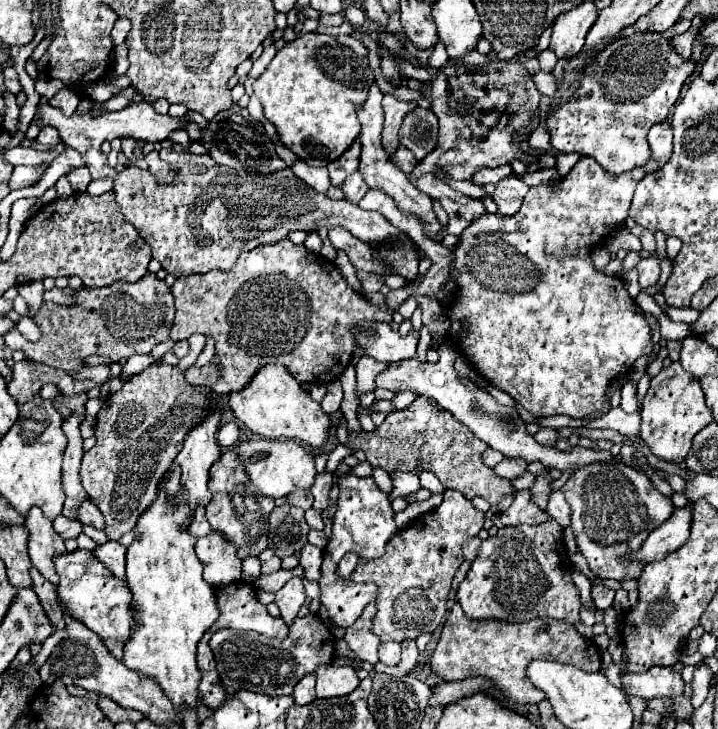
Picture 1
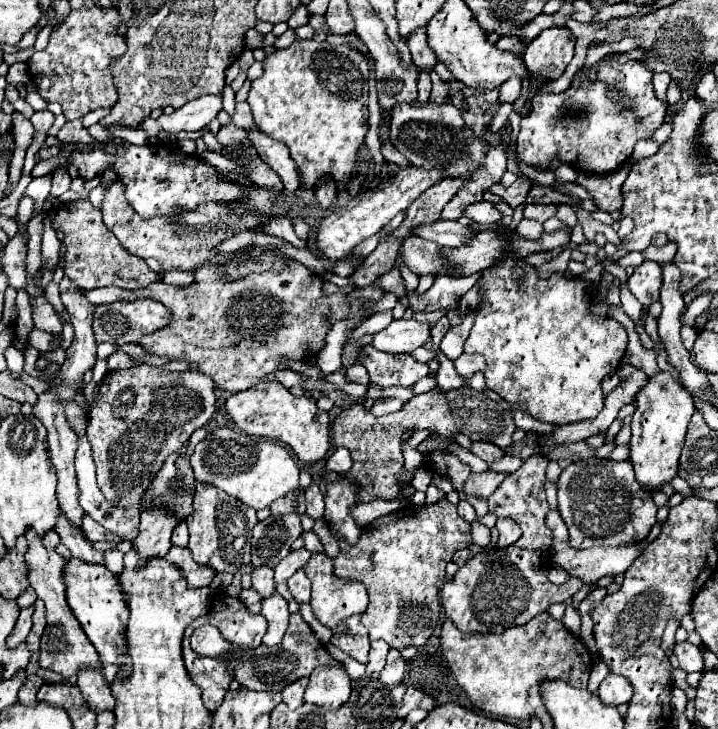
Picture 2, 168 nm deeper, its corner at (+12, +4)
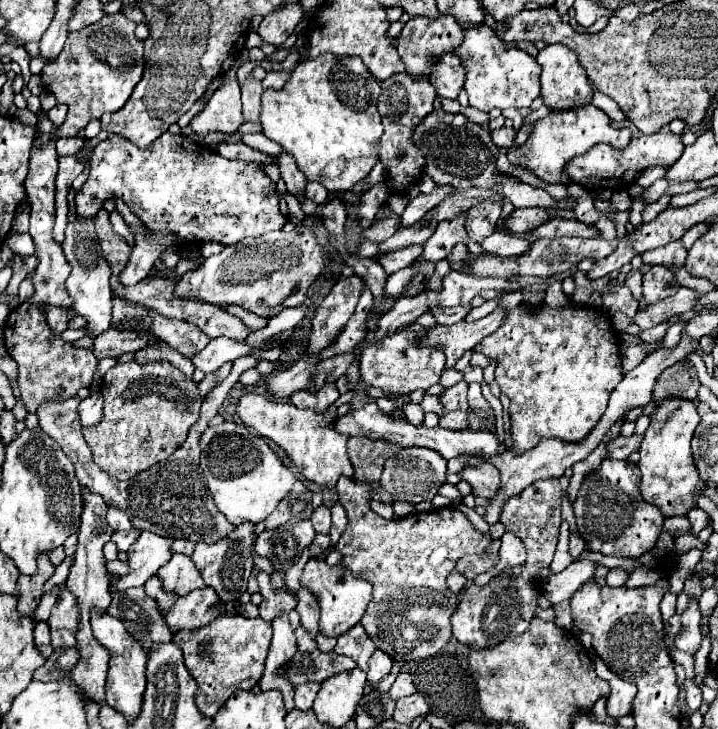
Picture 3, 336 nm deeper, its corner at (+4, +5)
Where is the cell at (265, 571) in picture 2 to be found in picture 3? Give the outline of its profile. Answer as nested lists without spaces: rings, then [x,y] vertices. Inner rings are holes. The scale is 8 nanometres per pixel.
[[[266,572],[258,574],[258,584],[260,584],[262,598],[264,598],[264,602],[258,606],[258,610],[260,610],[260,618],[264,618],[266,622],[272,622],[280,614],[290,614],[296,608],[294,596],[290,596],[286,590],[282,590],[282,592],[272,590],[270,578]]]

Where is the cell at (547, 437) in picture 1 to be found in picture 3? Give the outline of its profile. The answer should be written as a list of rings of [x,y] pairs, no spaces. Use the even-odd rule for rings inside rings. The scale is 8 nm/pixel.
[[[632,434],[632,436],[620,436],[620,438],[616,438],[614,442],[610,442],[608,444],[608,452],[610,452],[610,456],[612,458],[628,458],[632,452],[636,452],[638,448],[640,448],[640,442],[642,442],[642,438],[644,436],[640,436],[640,434]]]

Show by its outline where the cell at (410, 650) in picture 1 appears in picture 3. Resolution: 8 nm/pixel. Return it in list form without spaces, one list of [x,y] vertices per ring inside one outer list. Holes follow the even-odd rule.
[[[398,674],[396,682],[394,682],[392,688],[390,688],[390,698],[392,698],[392,700],[398,700],[398,698],[410,696],[410,694],[414,694],[414,692],[416,692],[416,688],[414,688],[414,684],[412,684],[412,676],[410,676],[410,674]]]

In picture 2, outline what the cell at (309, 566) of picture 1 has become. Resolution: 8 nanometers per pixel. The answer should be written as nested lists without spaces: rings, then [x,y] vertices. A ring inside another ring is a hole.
[[[298,569],[290,579],[288,579],[288,589],[294,595],[294,599],[298,603],[306,603],[310,601],[310,581],[308,575],[304,573],[304,569]]]

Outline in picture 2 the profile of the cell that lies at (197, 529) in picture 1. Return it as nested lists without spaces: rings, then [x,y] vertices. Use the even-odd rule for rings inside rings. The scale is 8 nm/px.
[[[180,521],[180,525],[176,525],[176,529],[172,533],[172,543],[174,545],[188,545],[188,529],[186,529],[184,521]]]

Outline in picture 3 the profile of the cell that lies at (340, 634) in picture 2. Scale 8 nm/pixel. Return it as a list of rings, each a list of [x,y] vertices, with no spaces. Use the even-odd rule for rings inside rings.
[[[356,624],[346,634],[342,634],[334,648],[336,654],[350,656],[358,664],[358,668],[364,672],[368,670],[368,660],[374,650],[376,650],[376,646],[372,644],[372,640],[368,638],[368,634],[364,632],[364,628],[360,624]]]

